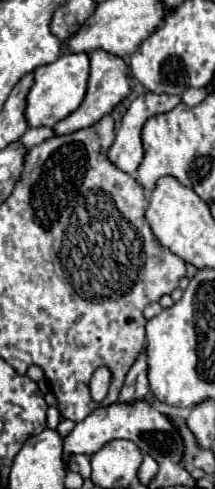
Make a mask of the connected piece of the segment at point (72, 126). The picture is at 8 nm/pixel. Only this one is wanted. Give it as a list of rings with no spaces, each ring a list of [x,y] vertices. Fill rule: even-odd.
[[[92,53],[90,55],[90,79],[88,79],[88,91],[84,101],[80,103],[80,107],[70,113],[66,119],[58,121],[52,129],[56,135],[68,135],[74,133],[82,127],[90,127],[96,121],[100,121],[106,113],[110,113],[124,97],[128,97],[130,93],[130,77],[128,77],[130,69],[126,65],[124,59],[120,57],[110,57],[110,53]]]

